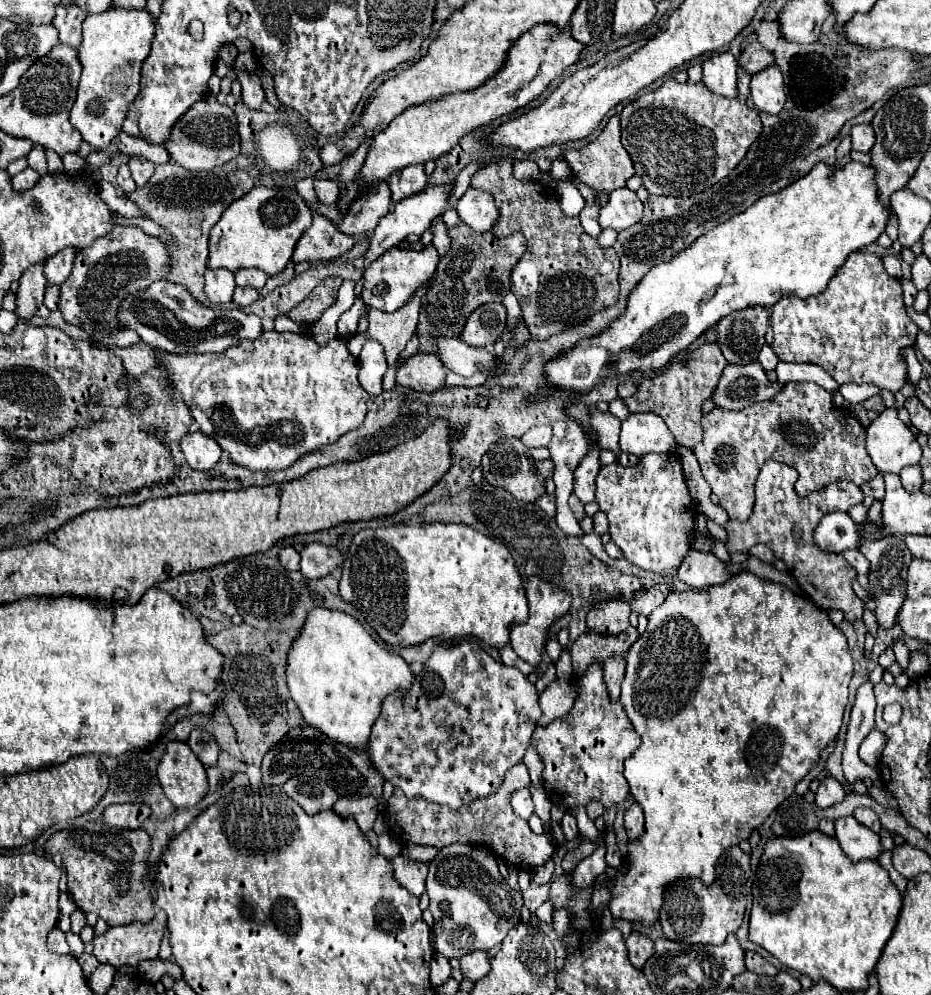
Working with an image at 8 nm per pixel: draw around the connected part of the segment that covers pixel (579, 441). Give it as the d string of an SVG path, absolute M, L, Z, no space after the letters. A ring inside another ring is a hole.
M568 418L568 420L562 420L562 422L554 422L552 428L554 428L554 436L552 436L550 444L548 444L548 450L550 450L550 458L554 462L554 484L556 484L556 516L554 516L554 520L556 520L556 524L560 526L560 530L564 534L574 536L574 538L582 538L584 532L580 530L580 524L578 524L578 520L574 518L574 514L572 514L572 510L568 506L568 498L572 494L572 482L574 482L572 474L574 474L576 466L580 464L580 460L592 448L592 442L590 442L588 434L584 432L584 428L576 420Z

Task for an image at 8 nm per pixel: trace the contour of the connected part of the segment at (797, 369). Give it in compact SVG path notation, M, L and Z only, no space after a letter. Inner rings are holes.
M778 362L776 376L778 376L780 384L814 382L814 384L818 384L820 388L824 388L828 392L838 390L838 384L832 380L832 376L828 376L828 372L824 372L816 364L786 364L786 362Z

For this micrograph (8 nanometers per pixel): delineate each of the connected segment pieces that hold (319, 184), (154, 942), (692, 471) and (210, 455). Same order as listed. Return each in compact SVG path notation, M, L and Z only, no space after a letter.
M314 180L316 196L322 204L332 204L338 198L338 182L334 180Z
M152 920L148 924L132 922L118 928L110 928L104 936L94 938L94 956L100 962L108 962L116 968L124 964L138 966L142 960L158 958L160 940L166 928Z
M678 446L674 450L676 454L676 460L680 462L682 466L682 472L684 472L684 480L686 480L686 486L690 490L690 496L692 500L696 502L696 508L698 512L702 512L706 518L714 520L716 524L726 524L728 522L728 516L722 508L718 508L716 504L712 504L708 498L710 498L710 486L708 482L702 478L702 472L700 472L700 466L692 454L690 448L682 448Z
M200 430L196 432L188 432L182 442L180 448L190 464L190 468L194 470L212 470L222 454L222 448L216 440L212 440L210 436L202 434Z

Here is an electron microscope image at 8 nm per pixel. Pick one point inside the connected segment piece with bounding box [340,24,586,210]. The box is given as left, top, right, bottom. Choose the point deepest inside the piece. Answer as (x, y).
(424, 132)

